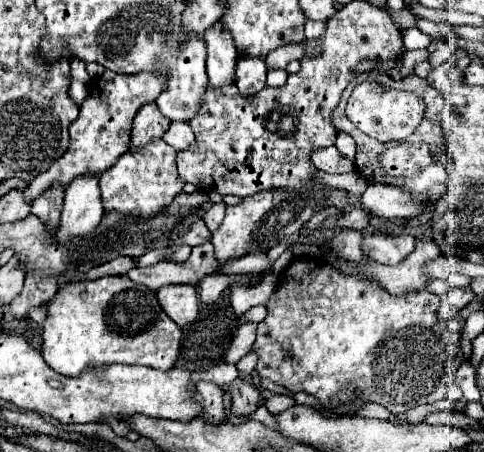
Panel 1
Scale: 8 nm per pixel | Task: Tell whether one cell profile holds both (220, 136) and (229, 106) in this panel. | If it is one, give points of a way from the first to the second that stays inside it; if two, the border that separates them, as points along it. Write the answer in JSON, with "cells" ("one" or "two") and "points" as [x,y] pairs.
{"cells":"one","points":[[230,132]]}

